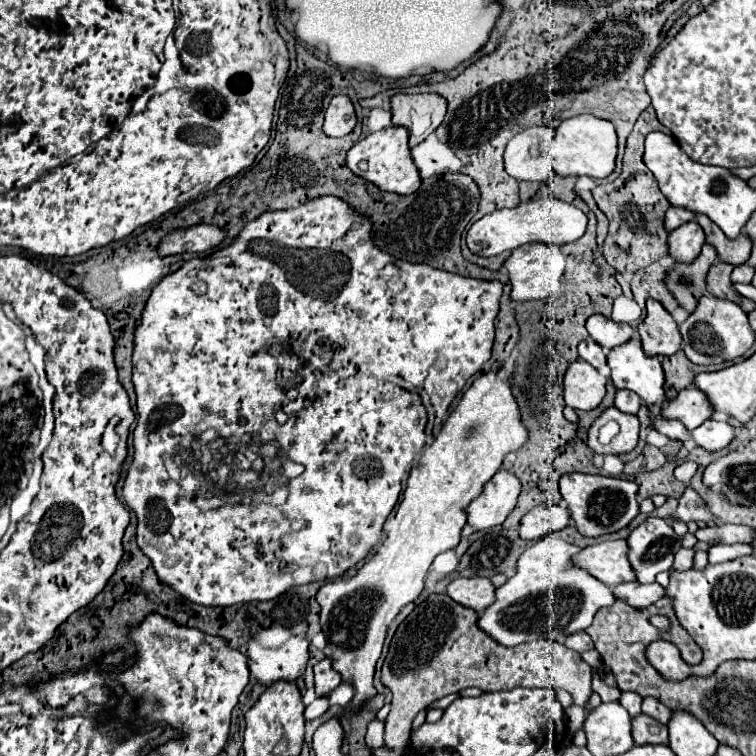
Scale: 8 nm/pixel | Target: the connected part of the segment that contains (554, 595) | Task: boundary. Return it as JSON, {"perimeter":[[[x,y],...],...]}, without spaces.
{"perimeter":[[[551,534],[527,548],[517,562],[517,574],[495,590],[495,602],[479,616],[477,626],[489,632],[501,646],[517,646],[543,638],[563,642],[567,636],[591,626],[595,612],[611,606],[615,596],[605,584],[587,576],[587,572],[569,566],[575,552],[579,552],[577,546]]]}

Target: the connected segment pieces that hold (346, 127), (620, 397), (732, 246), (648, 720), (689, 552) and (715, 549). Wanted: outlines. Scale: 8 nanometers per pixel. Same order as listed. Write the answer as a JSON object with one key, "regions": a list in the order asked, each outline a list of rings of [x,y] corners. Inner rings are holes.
{"regions":[[[[335,96],[325,112],[323,132],[327,136],[347,136],[357,124],[357,114],[347,96]]],[[[617,390],[615,408],[619,408],[621,412],[627,412],[627,414],[637,414],[637,410],[641,408],[641,400],[631,390]]],[[[697,216],[697,222],[705,232],[705,244],[715,248],[717,258],[721,262],[727,262],[731,266],[741,266],[749,260],[753,244],[751,240],[747,240],[747,236],[739,236],[739,240],[727,240],[727,236],[723,236],[723,232],[719,232],[719,228],[715,228],[711,220],[707,220],[707,216]]],[[[639,714],[637,718],[633,718],[633,740],[639,746],[643,746],[643,744],[667,744],[669,742],[667,726],[659,724],[651,716]]],[[[681,548],[675,554],[673,570],[689,570],[693,566],[693,556],[695,556],[695,550],[693,548]]],[[[715,544],[709,548],[709,564],[729,562],[739,556],[751,556],[753,548],[749,544]]]]}

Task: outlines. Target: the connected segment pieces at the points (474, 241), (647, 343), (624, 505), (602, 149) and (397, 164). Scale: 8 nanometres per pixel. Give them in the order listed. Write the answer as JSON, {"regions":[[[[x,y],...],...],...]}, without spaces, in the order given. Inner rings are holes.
{"regions":[[[[539,198],[531,202],[521,202],[511,210],[495,210],[493,214],[477,220],[467,232],[467,246],[477,256],[497,256],[505,250],[515,250],[529,242],[545,242],[553,246],[563,246],[579,240],[585,234],[587,216],[573,204],[561,202],[557,198]]],[[[647,300],[647,316],[637,330],[647,356],[671,356],[681,348],[681,334],[675,320],[657,300]]],[[[579,472],[565,474],[561,476],[561,496],[567,502],[569,514],[575,520],[577,530],[583,536],[603,536],[617,532],[625,528],[639,514],[639,504],[635,500],[637,484],[623,478],[591,476]]],[[[579,114],[561,122],[555,130],[555,140],[549,148],[551,168],[559,176],[589,176],[607,178],[615,170],[617,158],[617,132],[609,120],[597,118],[593,114]]],[[[399,126],[373,132],[365,140],[359,140],[347,152],[347,166],[351,168],[351,172],[355,172],[355,176],[361,176],[363,180],[375,184],[383,192],[395,192],[403,196],[413,194],[421,186],[421,176],[413,164],[407,140],[409,140],[407,128],[399,128]]]]}

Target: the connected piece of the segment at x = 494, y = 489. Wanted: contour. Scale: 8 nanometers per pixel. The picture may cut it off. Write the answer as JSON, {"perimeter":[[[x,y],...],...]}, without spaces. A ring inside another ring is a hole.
{"perimeter":[[[499,470],[467,508],[467,522],[477,530],[487,530],[505,522],[517,504],[521,482],[513,472]]]}

